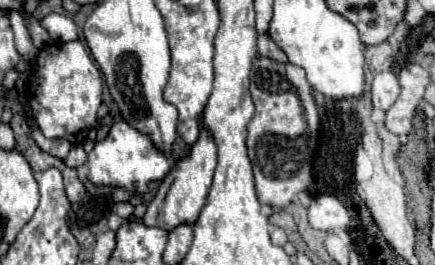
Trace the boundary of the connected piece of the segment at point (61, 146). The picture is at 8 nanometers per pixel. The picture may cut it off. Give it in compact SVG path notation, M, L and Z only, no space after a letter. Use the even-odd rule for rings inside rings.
M37 126L31 130L31 136L33 136L33 140L37 142L37 146L39 146L43 152L47 152L47 154L51 154L51 156L57 156L57 158L61 158L61 160L67 158L69 150L71 150L69 140L65 140L65 138L49 140L49 138L45 138L45 136L41 134L41 130L39 130Z

